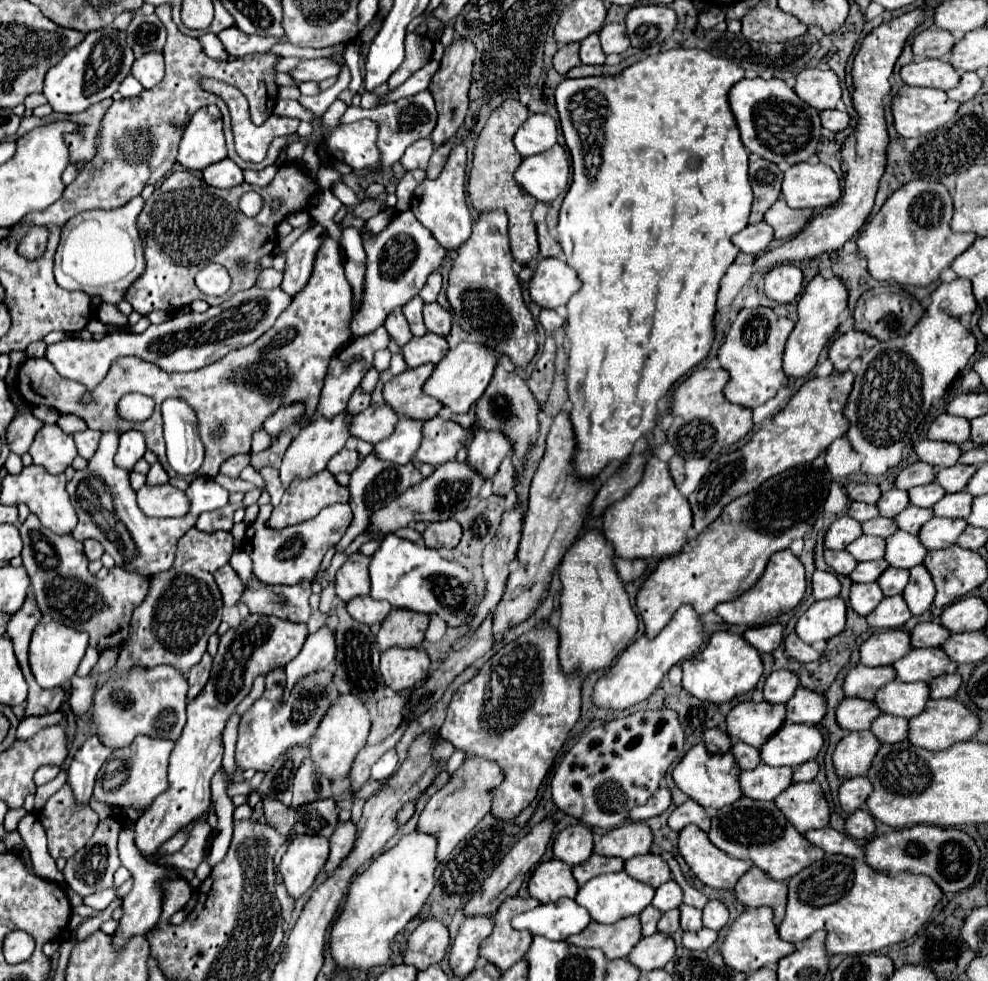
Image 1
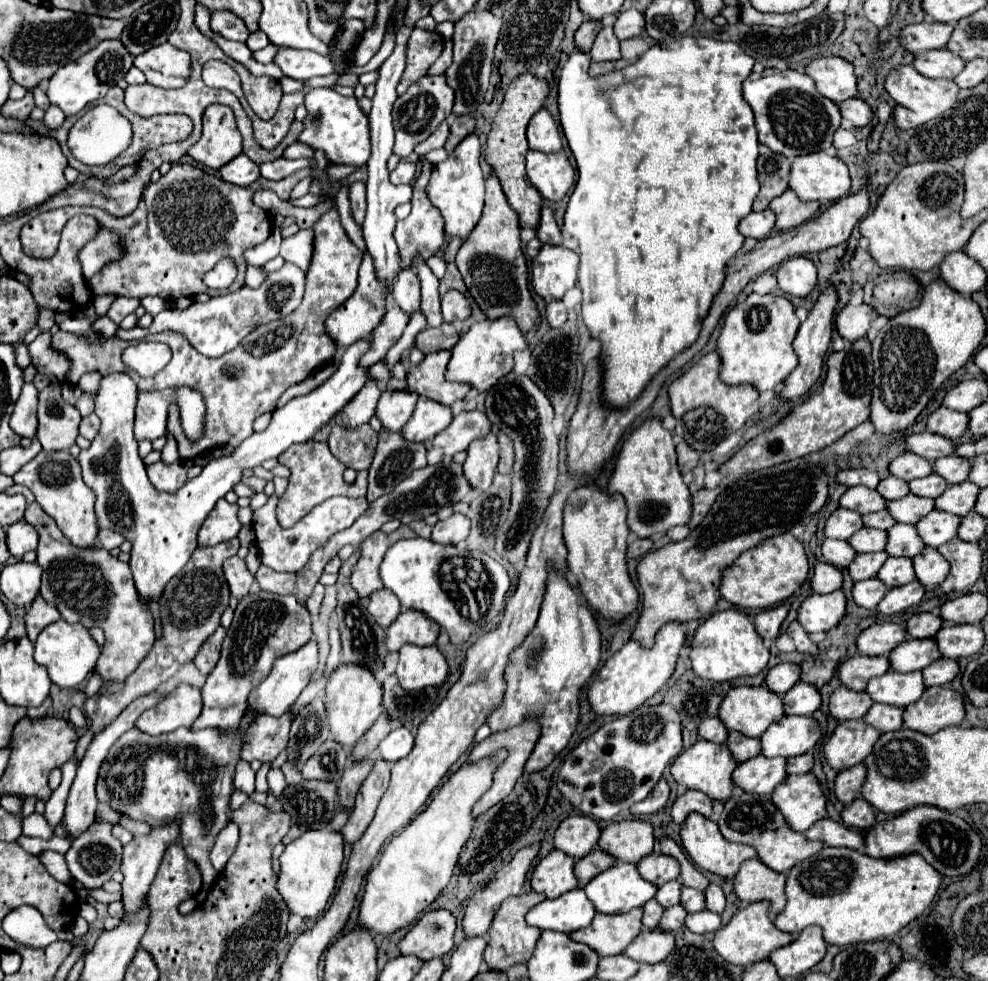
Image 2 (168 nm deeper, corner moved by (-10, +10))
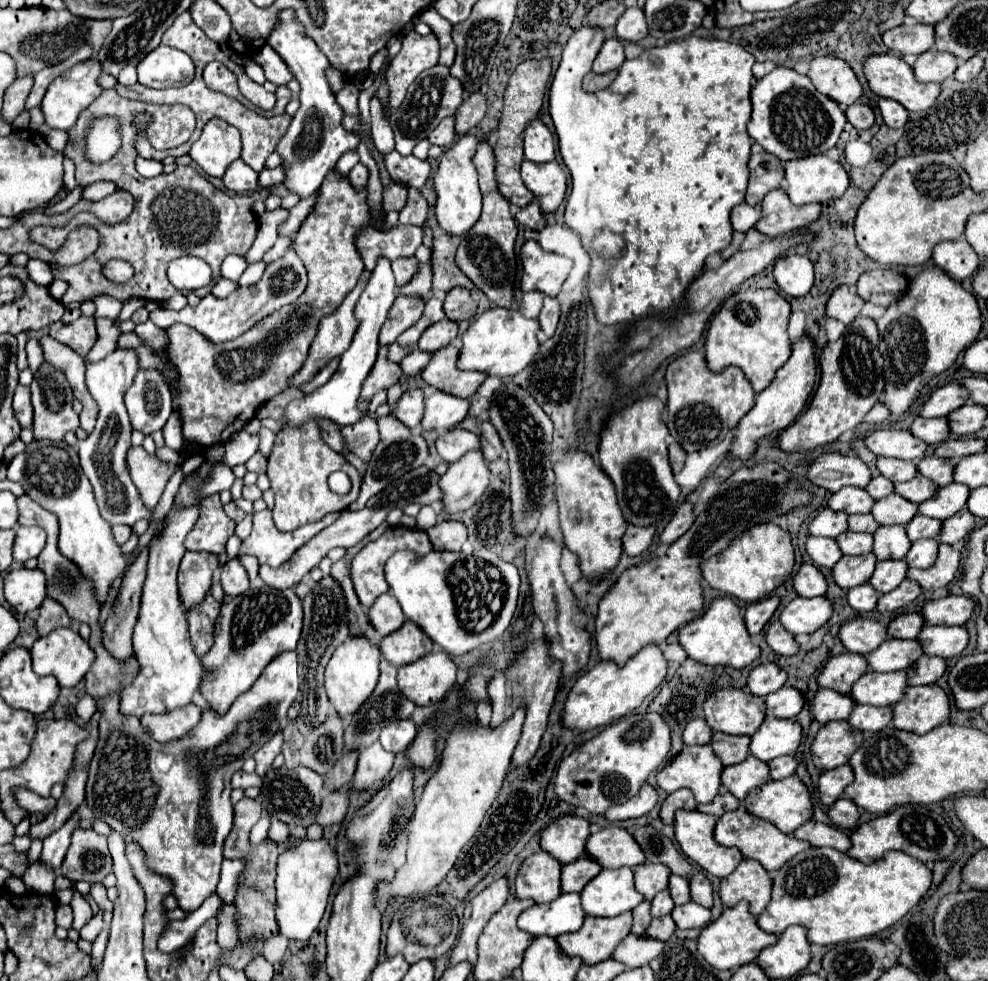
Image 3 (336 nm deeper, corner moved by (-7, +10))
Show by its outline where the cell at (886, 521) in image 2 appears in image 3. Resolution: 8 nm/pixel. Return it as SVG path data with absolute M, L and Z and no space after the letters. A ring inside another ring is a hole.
M872 514L850 516L848 524L850 524L850 530L854 530L854 532L870 532L870 534L874 534L880 528L880 524L876 524L876 520L874 520Z

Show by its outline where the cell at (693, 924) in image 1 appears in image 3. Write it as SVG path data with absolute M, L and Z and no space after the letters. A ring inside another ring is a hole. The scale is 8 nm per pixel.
M670 876L670 884L668 884L668 890L670 890L670 896L674 900L674 904L686 904L690 902L690 884L688 880L684 880L682 876Z

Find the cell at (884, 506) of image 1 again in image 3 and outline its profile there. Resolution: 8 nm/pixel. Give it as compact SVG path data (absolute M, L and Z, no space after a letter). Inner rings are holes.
M878 476L878 478L874 478L874 480L866 486L866 490L868 490L868 494L870 494L874 500L880 500L880 498L884 498L884 496L894 494L894 482L890 482L890 480L884 478L884 476Z

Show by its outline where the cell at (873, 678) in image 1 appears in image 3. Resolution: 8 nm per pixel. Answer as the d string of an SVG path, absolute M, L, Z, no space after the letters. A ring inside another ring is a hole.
M844 652L840 656L832 656L820 676L818 676L818 684L822 688L832 688L836 692L842 692L842 694L850 694L852 690L852 684L864 676L868 670L868 662L866 662L866 656L860 656L860 654L850 654L850 652Z

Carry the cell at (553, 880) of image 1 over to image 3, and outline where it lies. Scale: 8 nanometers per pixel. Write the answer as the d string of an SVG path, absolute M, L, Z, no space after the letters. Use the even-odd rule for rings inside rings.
M536 852L528 856L516 876L516 896L532 898L536 904L556 900L560 890L562 864L548 852Z

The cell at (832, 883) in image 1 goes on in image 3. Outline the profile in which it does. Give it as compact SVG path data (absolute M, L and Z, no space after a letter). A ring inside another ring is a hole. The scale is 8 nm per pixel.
M810 848L808 852L796 854L774 874L772 900L766 906L766 910L758 916L758 926L770 934L780 936L788 926L800 924L808 928L810 944L820 944L820 946L828 944L834 946L848 940L860 940L874 936L896 924L924 898L930 884L932 884L930 866L898 850L886 852L880 860L872 864L862 864L860 860L844 852L838 852L834 848Z

